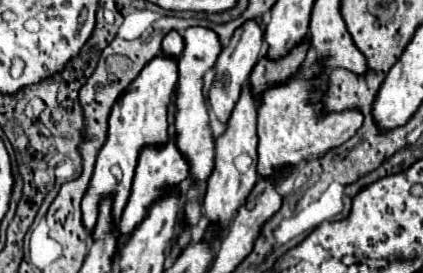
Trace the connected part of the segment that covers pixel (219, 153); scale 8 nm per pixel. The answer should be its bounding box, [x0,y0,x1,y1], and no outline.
[204,85,258,229]

